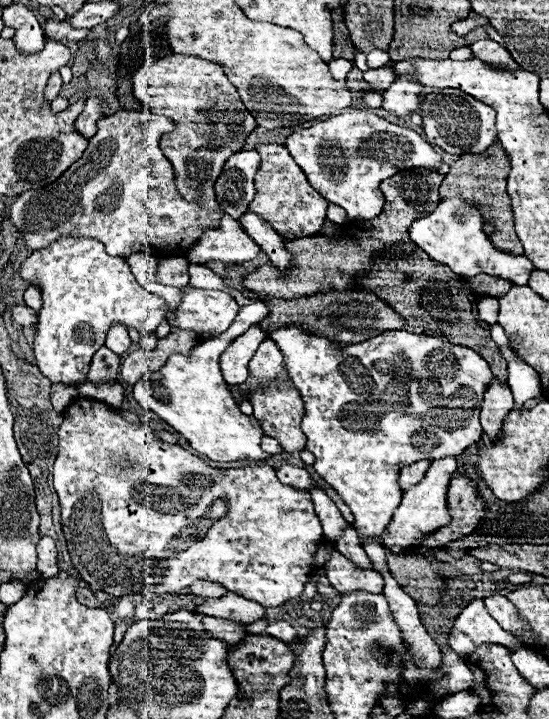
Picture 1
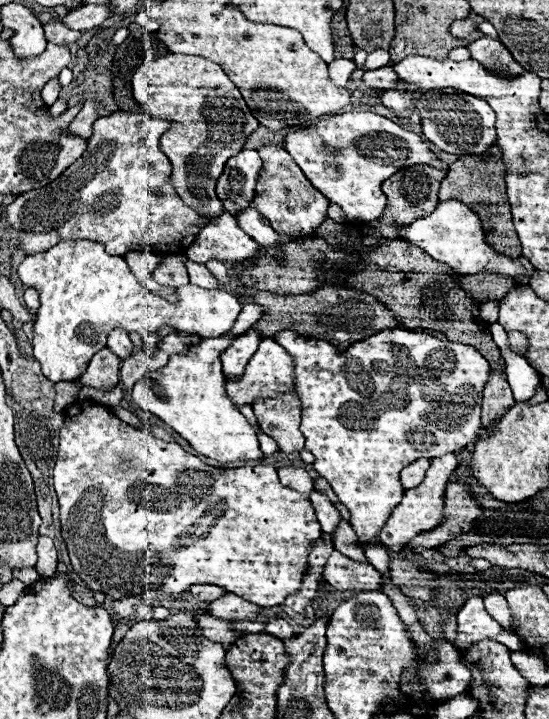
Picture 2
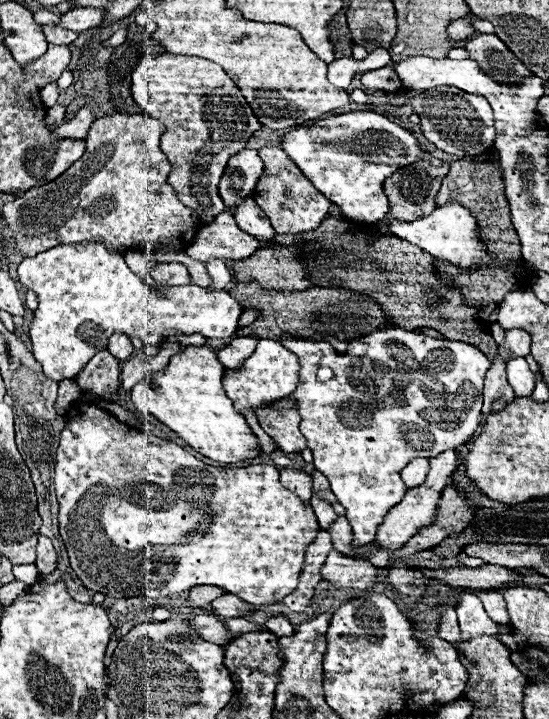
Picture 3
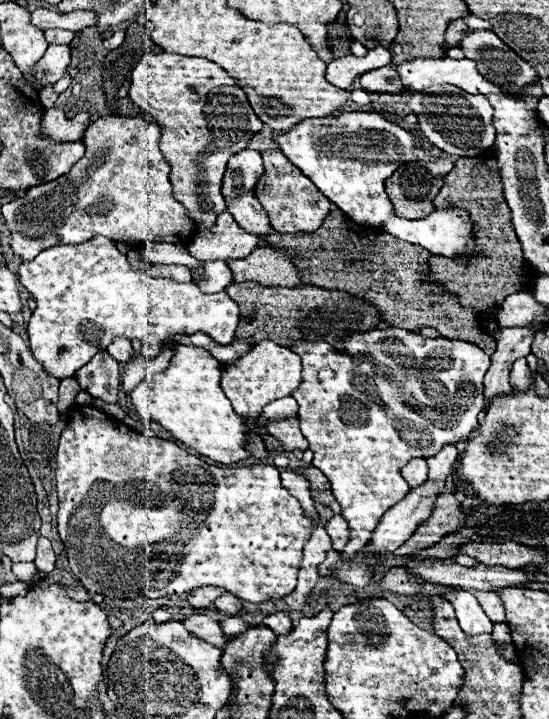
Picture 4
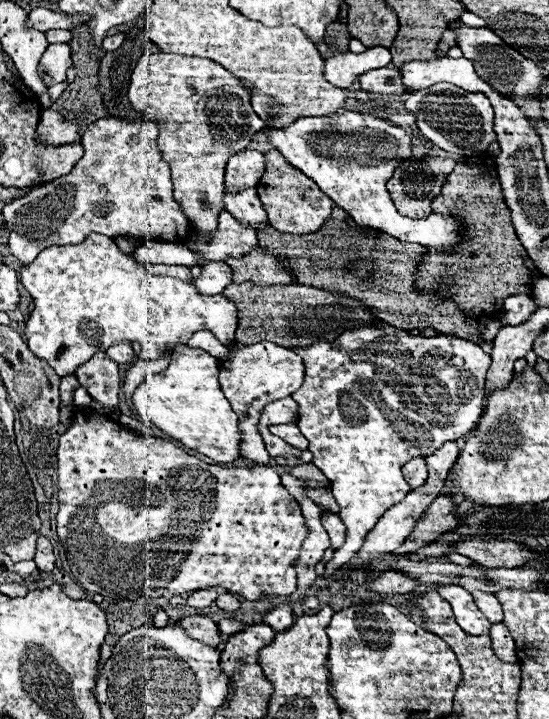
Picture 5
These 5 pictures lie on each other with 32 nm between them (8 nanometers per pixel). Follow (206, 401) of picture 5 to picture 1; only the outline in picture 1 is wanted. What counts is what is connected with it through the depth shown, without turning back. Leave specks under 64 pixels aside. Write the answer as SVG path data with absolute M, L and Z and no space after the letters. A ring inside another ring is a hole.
M254 302L250 306L244 306L240 314L234 318L234 324L220 336L208 338L200 342L196 348L192 348L190 356L174 354L168 358L166 366L160 372L152 372L144 376L134 386L134 398L146 406L148 410L154 410L164 422L168 422L174 430L178 430L194 450L208 456L214 462L238 462L238 460L266 460L270 458L268 452L260 448L264 430L260 422L242 414L234 398L230 396L230 390L222 378L218 358L226 350L226 346L244 334L252 324L258 324L264 320L264 316L270 314L268 304Z

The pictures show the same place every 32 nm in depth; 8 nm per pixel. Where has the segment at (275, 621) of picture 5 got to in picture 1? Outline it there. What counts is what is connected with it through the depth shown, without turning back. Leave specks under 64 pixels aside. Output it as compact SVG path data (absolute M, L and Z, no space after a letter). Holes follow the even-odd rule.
M284 620L272 622L272 624L264 630L264 634L272 636L272 638L278 638L278 640L282 640L282 642L296 642L296 640L302 638L302 636L298 634L298 630L296 630L294 626L290 626L288 622L284 622Z

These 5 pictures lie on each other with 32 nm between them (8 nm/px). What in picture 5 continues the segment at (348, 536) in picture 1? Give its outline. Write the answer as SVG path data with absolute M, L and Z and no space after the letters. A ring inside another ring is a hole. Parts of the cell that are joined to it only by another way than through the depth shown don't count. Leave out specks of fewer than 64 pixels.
M326 514L320 518L322 526L326 528L330 540L332 540L332 548L342 548L344 544L344 522L340 520L338 514Z

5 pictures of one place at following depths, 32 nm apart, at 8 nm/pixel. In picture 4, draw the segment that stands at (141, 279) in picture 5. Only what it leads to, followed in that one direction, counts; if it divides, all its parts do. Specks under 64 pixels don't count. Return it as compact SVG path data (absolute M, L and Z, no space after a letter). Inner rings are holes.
M104 236L92 238L82 244L64 244L52 246L40 252L34 260L26 260L18 268L18 278L28 292L36 298L36 310L32 312L28 324L30 348L44 370L58 378L72 378L76 372L90 362L90 358L108 348L114 336L138 338L144 344L144 356L154 358L160 354L166 342L172 342L178 334L190 336L204 332L220 344L230 344L238 328L240 310L238 304L222 290L216 294L204 294L196 284L176 284L172 280L152 278L148 272L134 272L126 262L126 256L106 240Z

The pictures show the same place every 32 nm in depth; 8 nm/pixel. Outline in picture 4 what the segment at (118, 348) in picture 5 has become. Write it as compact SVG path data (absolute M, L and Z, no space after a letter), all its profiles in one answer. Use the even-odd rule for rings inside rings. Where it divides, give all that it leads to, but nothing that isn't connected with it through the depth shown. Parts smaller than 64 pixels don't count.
M122 336L114 338L112 344L110 344L106 350L108 350L118 362L128 362L128 360L134 358L134 348L132 348L130 340L128 340L128 338L122 338Z

